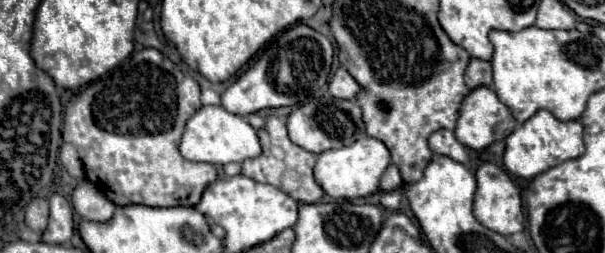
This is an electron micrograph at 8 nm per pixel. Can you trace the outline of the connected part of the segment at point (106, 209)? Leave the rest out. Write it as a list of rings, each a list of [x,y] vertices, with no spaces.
[[[81,182],[73,190],[73,206],[81,218],[91,222],[109,222],[115,212],[115,204],[89,182]]]

